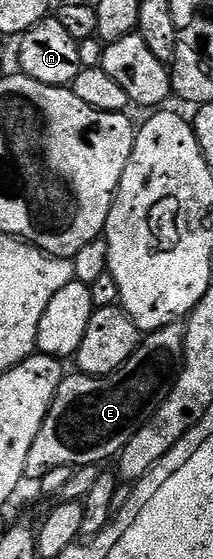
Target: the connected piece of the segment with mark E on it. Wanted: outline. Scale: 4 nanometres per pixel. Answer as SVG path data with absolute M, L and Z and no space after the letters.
M176 322L169 326L161 326L156 332L146 333L141 340L141 350L136 352L108 376L84 376L82 374L64 375L59 389L55 391L53 402L45 414L45 422L41 422L41 430L37 430L37 438L33 438L33 447L29 450L29 458L25 458L24 477L28 481L37 482L49 474L49 470L57 470L57 466L84 468L90 464L102 465L102 460L118 457L123 448L141 430L144 420L153 418L153 414L165 402L165 398L173 390L179 371L183 368L185 358L185 328Z

